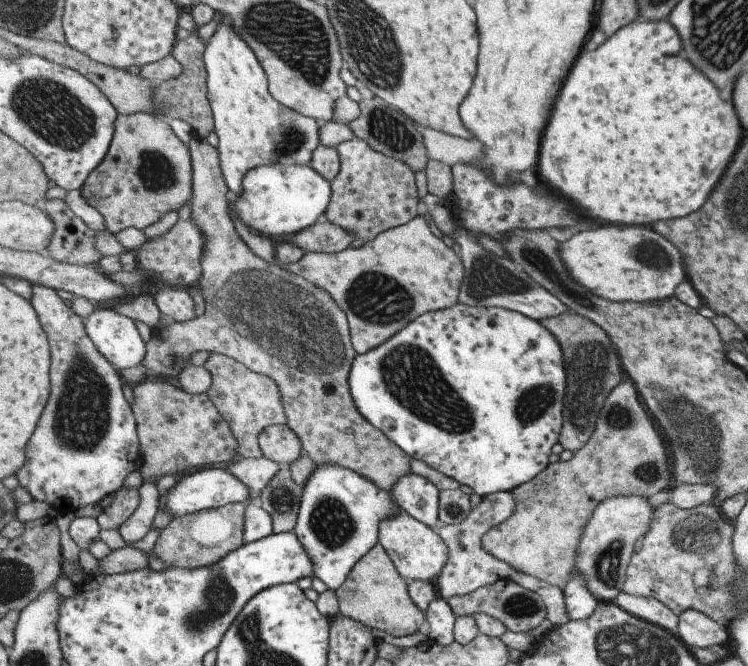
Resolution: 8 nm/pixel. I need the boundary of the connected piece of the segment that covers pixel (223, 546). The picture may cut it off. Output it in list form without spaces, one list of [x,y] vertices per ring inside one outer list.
[[[231,503],[216,509],[205,509],[173,518],[163,528],[154,546],[154,556],[169,568],[198,569],[217,564],[246,543],[244,530],[247,507],[245,503]]]

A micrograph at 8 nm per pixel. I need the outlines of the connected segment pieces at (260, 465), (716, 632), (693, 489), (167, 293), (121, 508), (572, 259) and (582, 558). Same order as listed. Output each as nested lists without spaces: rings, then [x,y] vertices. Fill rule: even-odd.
[[[265,457],[238,458],[238,461],[228,469],[249,486],[252,492],[252,502],[259,503],[263,490],[274,480],[282,466],[277,461]]]
[[[693,609],[686,610],[677,617],[674,633],[692,648],[723,647],[730,640],[729,631],[722,623]]]
[[[678,483],[667,490],[671,493],[667,503],[680,509],[692,509],[697,505],[715,502],[716,486],[711,483]]]
[[[167,287],[154,296],[166,320],[182,323],[195,318],[195,302],[187,287]]]
[[[140,489],[119,490],[116,498],[98,516],[102,528],[116,528],[119,530],[131,515],[139,508],[141,502]]]
[[[601,226],[597,230],[584,230],[574,234],[571,240],[560,244],[560,251],[565,264],[573,275],[587,290],[606,298],[608,301],[651,303],[653,300],[668,299],[673,290],[685,278],[682,257],[677,247],[668,238],[663,238],[651,228],[645,226]]]
[[[619,495],[603,501],[596,509],[581,539],[575,569],[588,578],[588,587],[603,602],[613,603],[623,591],[627,569],[641,542],[651,530],[656,508],[645,495]]]

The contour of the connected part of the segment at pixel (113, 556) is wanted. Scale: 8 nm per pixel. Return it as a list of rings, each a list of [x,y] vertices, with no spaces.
[[[131,545],[112,551],[109,556],[102,559],[104,574],[118,575],[144,568],[150,568],[147,556],[143,553],[143,549]]]

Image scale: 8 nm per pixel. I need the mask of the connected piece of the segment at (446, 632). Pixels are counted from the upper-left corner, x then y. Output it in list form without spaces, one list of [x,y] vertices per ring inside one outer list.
[[[438,596],[426,610],[426,618],[430,625],[430,640],[442,645],[450,645],[456,641],[454,630],[458,616],[451,605],[442,596]]]

